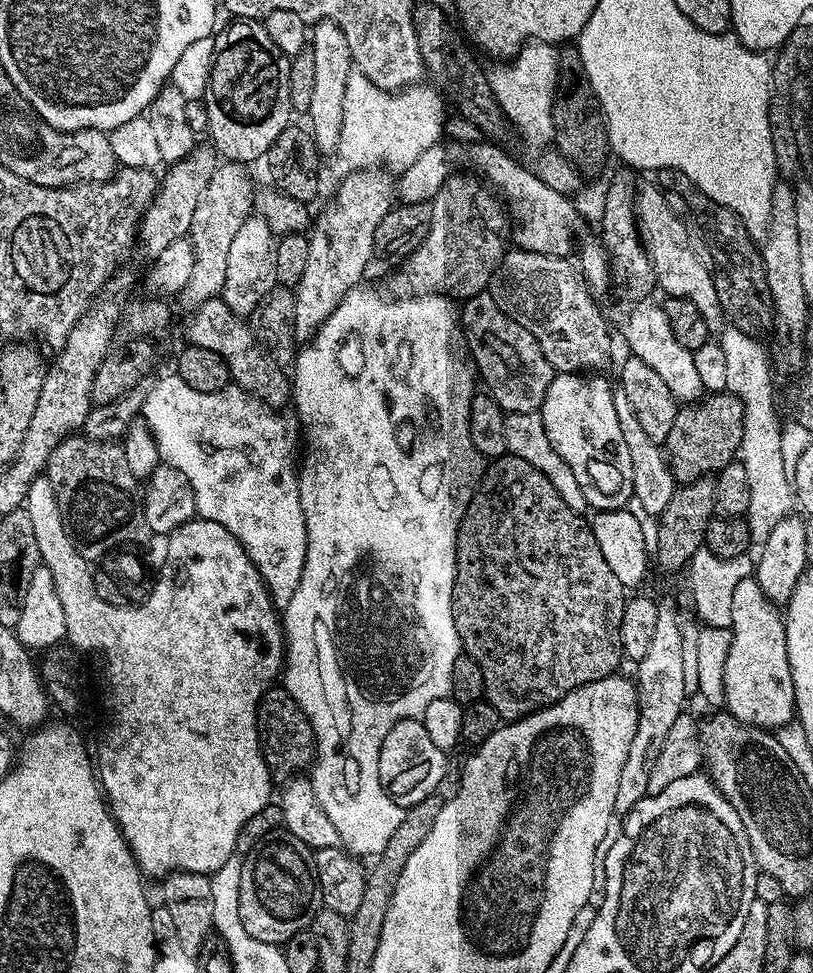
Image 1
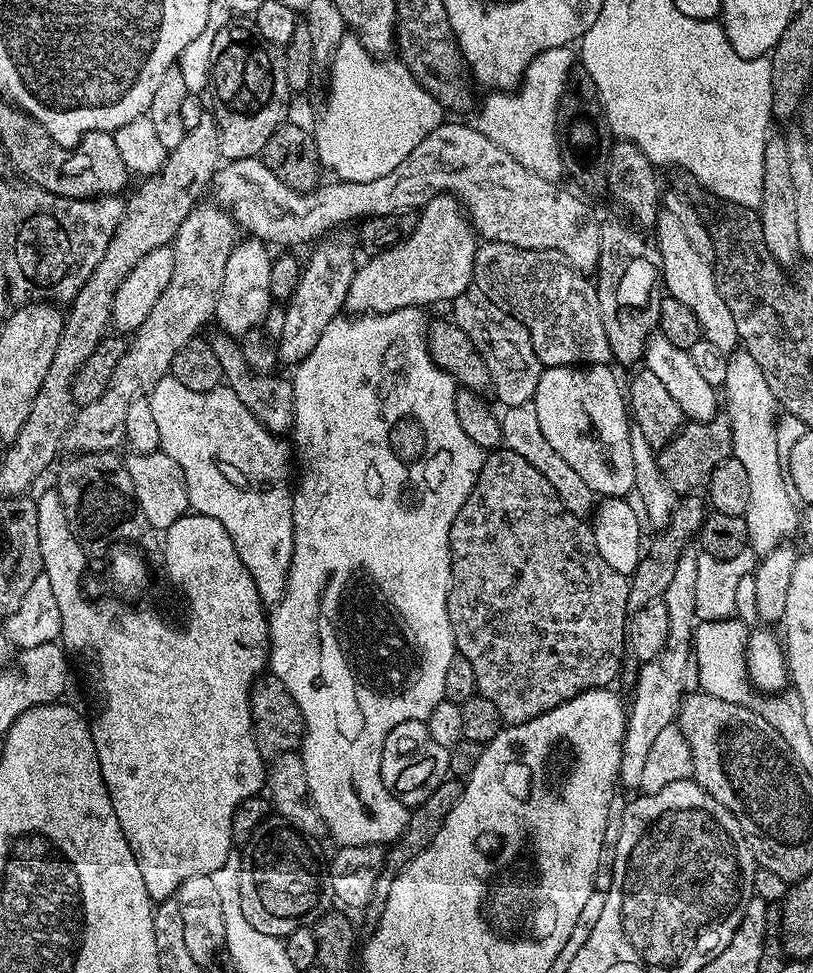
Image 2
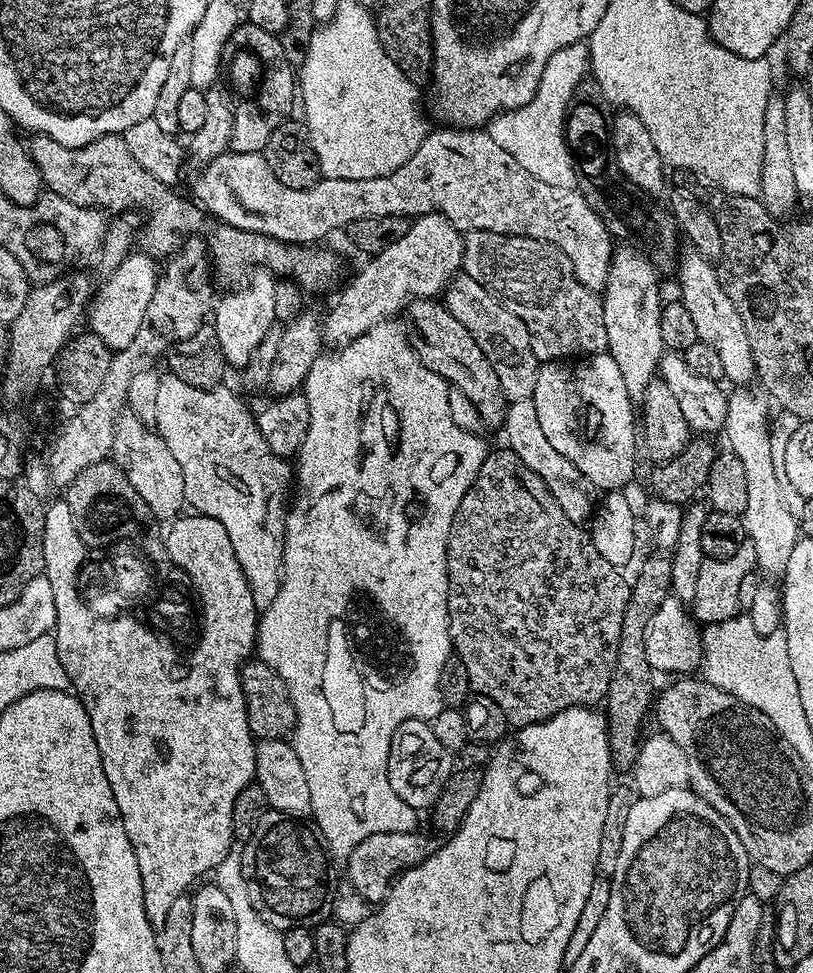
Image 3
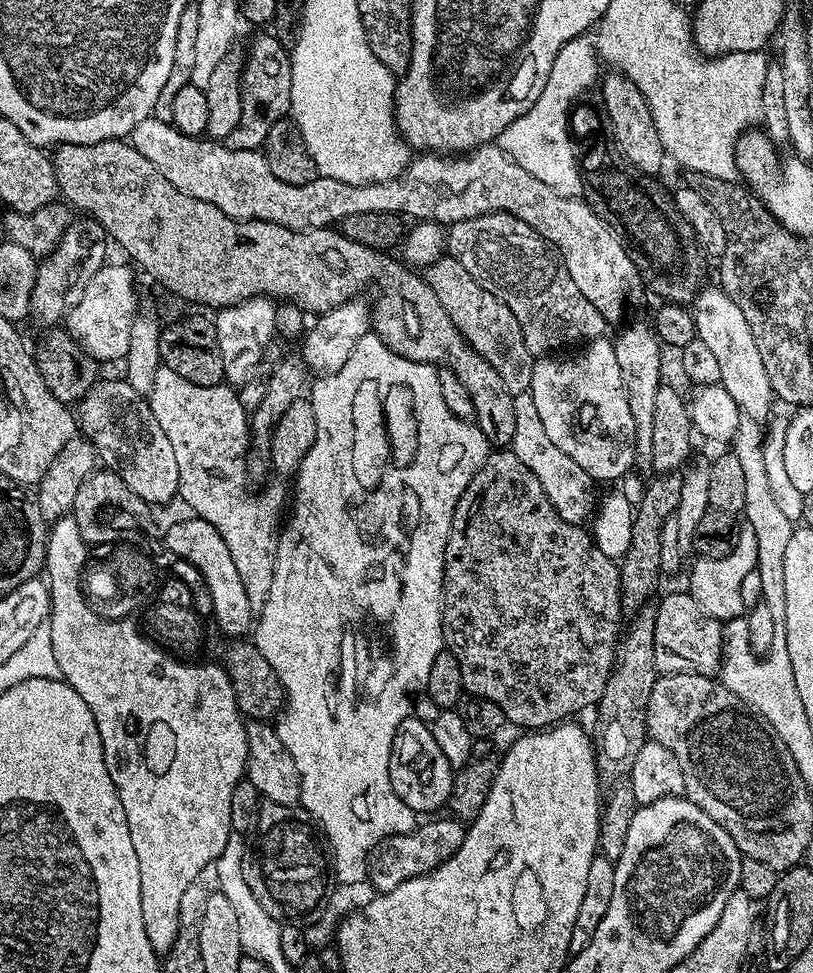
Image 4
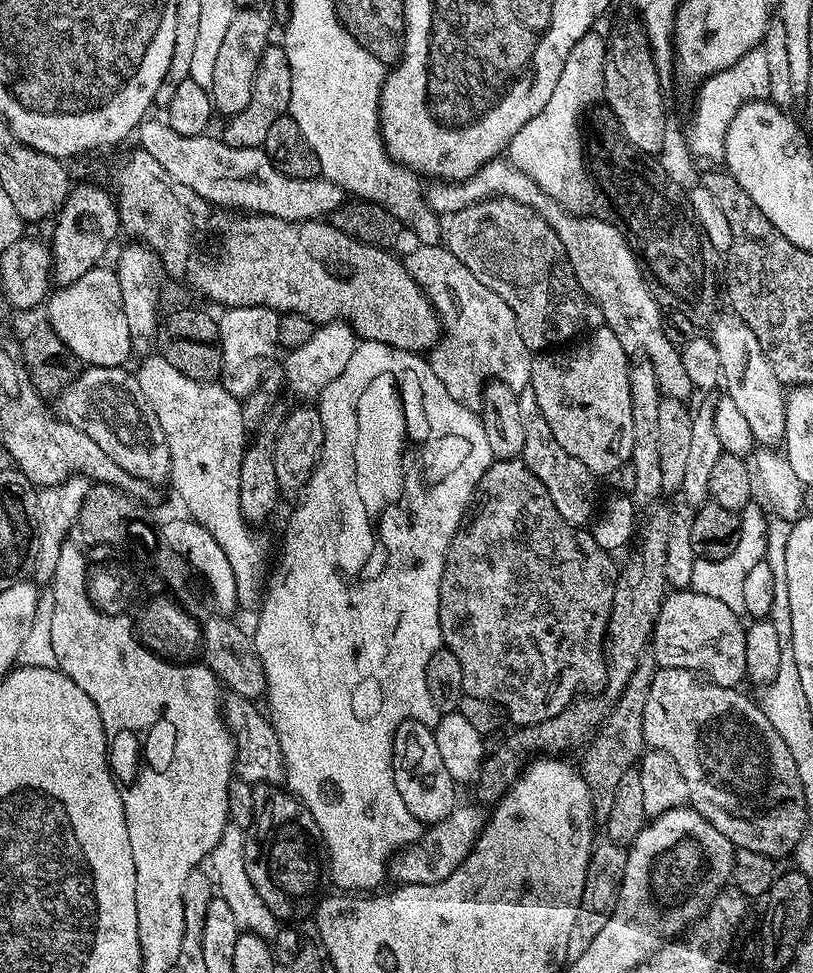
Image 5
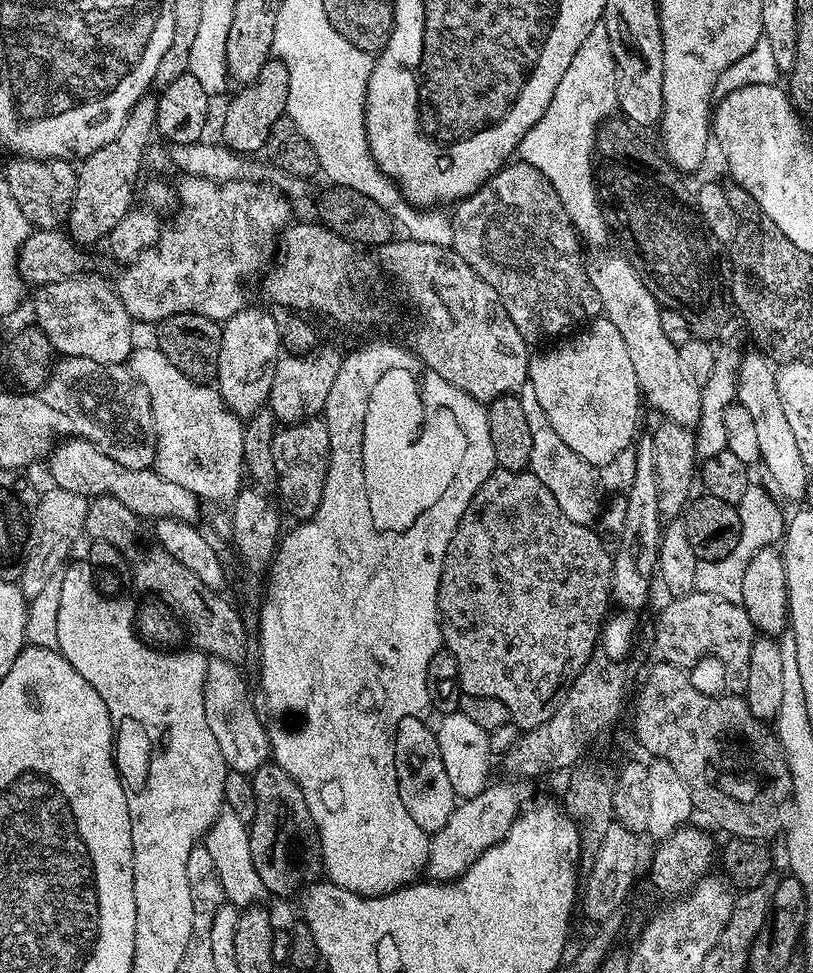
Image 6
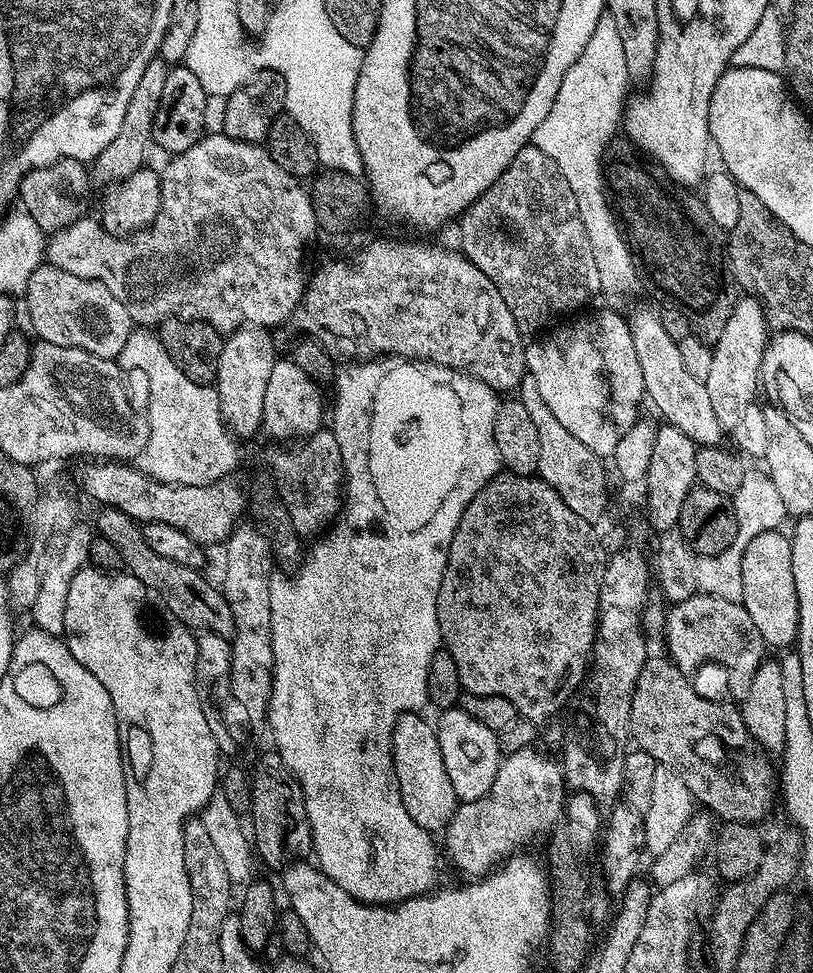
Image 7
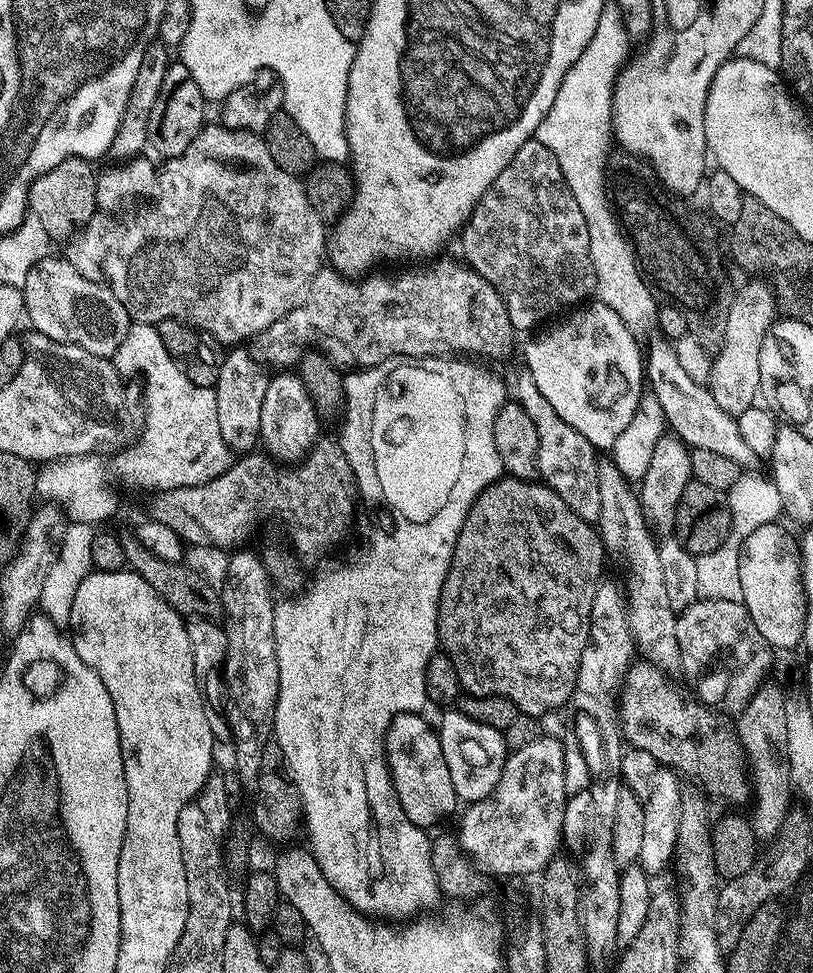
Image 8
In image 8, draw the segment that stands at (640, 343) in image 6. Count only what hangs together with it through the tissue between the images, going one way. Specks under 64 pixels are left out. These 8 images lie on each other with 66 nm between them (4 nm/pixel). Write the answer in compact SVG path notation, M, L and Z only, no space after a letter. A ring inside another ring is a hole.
M661 342L649 350L646 358L646 378L651 391L662 406L662 414L667 427L688 445L689 449L701 448L714 450L730 458L741 470L752 470L757 467L758 457L749 444L742 438L742 430L738 430L736 417L722 410L715 398L708 393L703 384L695 384L686 375L678 363L678 354L671 343Z

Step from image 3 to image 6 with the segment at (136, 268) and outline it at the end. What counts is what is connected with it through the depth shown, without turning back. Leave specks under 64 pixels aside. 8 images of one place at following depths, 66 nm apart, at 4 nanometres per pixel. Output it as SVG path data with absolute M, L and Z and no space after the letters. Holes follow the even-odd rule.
M77 274L67 280L41 284L35 289L32 308L36 311L35 327L50 338L61 357L90 358L90 362L124 364L132 354L134 321L122 306L115 287L96 276Z

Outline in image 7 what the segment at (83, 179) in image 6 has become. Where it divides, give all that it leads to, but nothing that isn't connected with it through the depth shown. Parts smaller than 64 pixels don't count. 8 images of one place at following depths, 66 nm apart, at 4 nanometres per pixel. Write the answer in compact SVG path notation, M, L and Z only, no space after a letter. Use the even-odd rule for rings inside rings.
M157 58L150 62L150 66L146 66L146 71L142 74L142 78L138 81L138 86L134 90L134 94L130 98L130 102L126 105L126 115L122 118L122 126L118 126L118 134L114 134L110 146L106 146L106 150L102 150L96 155L95 160L90 164L90 176L93 181L96 180L103 186L111 186L119 184L120 181L130 178L130 174L134 174L139 168L145 167L146 160L144 155L147 154L148 148L152 144L152 131L154 130L154 114L158 114L158 102L162 102L162 89L166 87L166 74L169 65L163 60Z

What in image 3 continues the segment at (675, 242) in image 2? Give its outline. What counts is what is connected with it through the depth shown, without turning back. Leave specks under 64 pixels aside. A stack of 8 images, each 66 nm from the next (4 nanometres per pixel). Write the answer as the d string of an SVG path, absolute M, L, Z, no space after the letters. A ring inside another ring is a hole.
M688 250L688 253L683 256L684 253L678 260L678 268L680 264L678 296L687 310L690 310L698 340L706 342L706 346L710 346L720 355L725 381L733 380L731 383L736 386L751 385L756 375L756 366L748 331L742 322L742 314L734 310L734 302L730 302L730 294L726 294L720 281L719 271L714 267L713 261L706 256L701 256L695 250Z

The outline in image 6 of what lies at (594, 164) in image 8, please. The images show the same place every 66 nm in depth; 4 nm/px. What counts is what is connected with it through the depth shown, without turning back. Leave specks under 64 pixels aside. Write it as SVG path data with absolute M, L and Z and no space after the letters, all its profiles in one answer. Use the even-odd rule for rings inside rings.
M601 22L578 46L570 67L562 74L562 82L558 82L558 90L554 90L554 98L550 98L550 106L546 106L546 114L530 126L518 149L519 159L535 168L556 191L579 237L592 244L606 243L610 233L596 194L596 132L603 120L616 111L616 63L610 50L610 34L606 34L606 26Z

